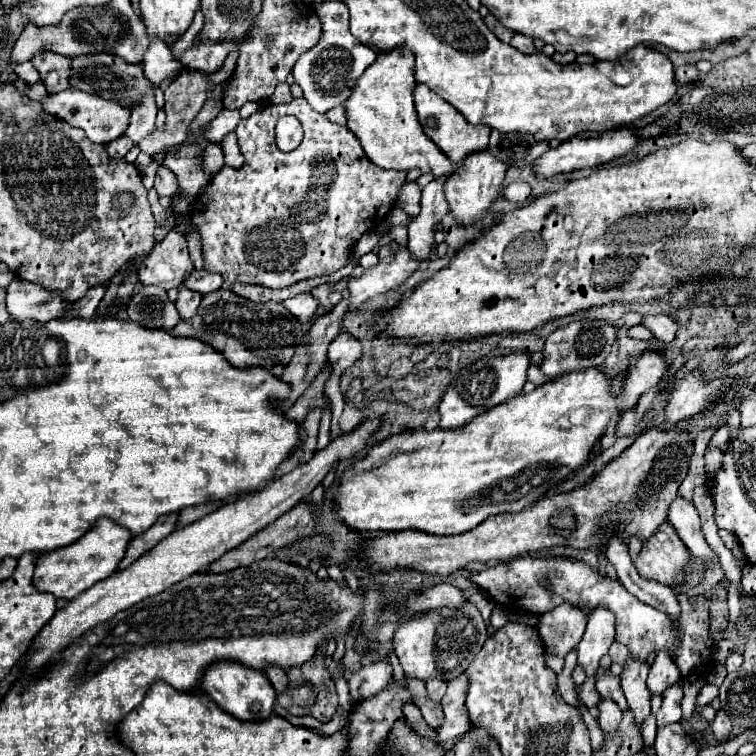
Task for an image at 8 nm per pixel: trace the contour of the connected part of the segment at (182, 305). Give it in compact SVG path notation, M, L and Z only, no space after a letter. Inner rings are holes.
M180 285L178 291L180 291L180 293L178 293L176 307L178 307L178 311L180 311L180 317L182 317L182 319L190 319L190 315L196 313L202 295L198 295L196 291L190 291L190 289L184 287L184 285Z

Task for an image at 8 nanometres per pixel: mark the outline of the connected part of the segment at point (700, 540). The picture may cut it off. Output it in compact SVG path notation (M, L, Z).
M678 497L670 505L670 515L668 517L670 517L670 525L676 529L676 533L686 543L690 553L706 569L710 569L716 563L716 559L714 559L714 551L710 549L710 545L706 543L706 539L704 539L704 535L700 531L700 519L698 519L698 513L696 513L694 505Z

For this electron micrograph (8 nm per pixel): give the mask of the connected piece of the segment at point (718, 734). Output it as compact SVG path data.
M718 711L716 719L714 719L714 723L712 723L712 733L714 733L714 737L716 737L720 743L726 741L728 737L732 737L732 721L730 721L730 717L728 717L724 711Z

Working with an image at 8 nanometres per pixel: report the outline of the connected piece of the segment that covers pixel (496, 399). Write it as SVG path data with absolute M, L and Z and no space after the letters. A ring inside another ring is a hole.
M510 353L506 357L478 359L468 367L464 367L462 371L458 371L458 375L452 379L438 405L440 429L460 429L480 413L520 395L526 383L526 369L528 369L528 353Z

